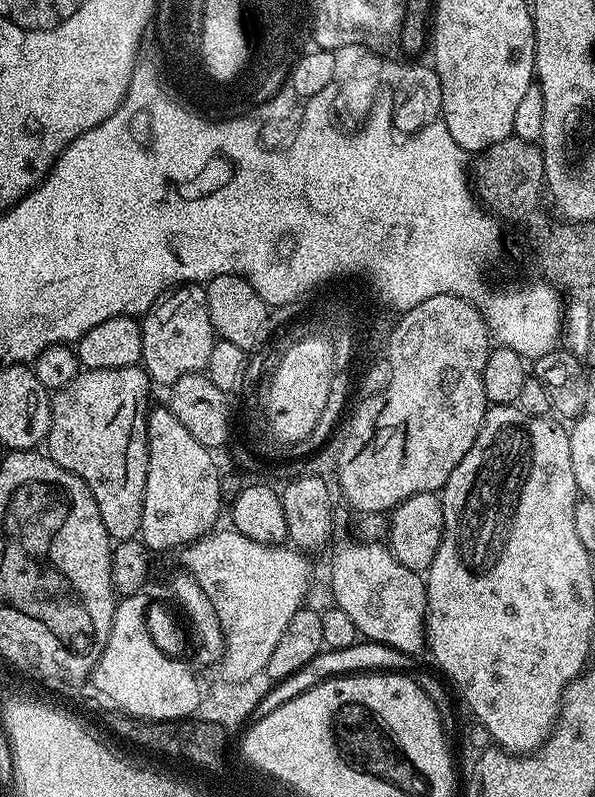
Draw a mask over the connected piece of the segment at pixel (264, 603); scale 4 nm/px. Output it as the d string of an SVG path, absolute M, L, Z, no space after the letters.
M213 530L207 536L200 536L187 545L188 568L191 576L200 576L202 590L208 591L213 603L220 614L236 614L236 622L254 622L254 626L262 626L264 630L264 646L278 646L278 638L282 638L282 630L290 624L290 618L298 609L305 607L309 584L304 581L304 572L276 572L276 550L272 550L272 544L254 542L254 538L246 538L235 530L220 532Z

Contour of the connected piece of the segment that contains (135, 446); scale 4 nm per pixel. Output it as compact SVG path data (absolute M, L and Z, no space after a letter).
M131 366L129 368L90 368L81 370L65 388L55 389L52 396L52 425L48 431L46 441L46 455L58 466L70 470L75 476L82 478L82 482L88 484L89 490L92 491L94 498L98 502L98 514L102 514L102 526L106 526L108 535L116 542L135 540L140 535L142 506L144 505L144 491L146 490L146 474L148 473L148 414L150 411L148 384L150 385L150 377L143 367L140 366Z

